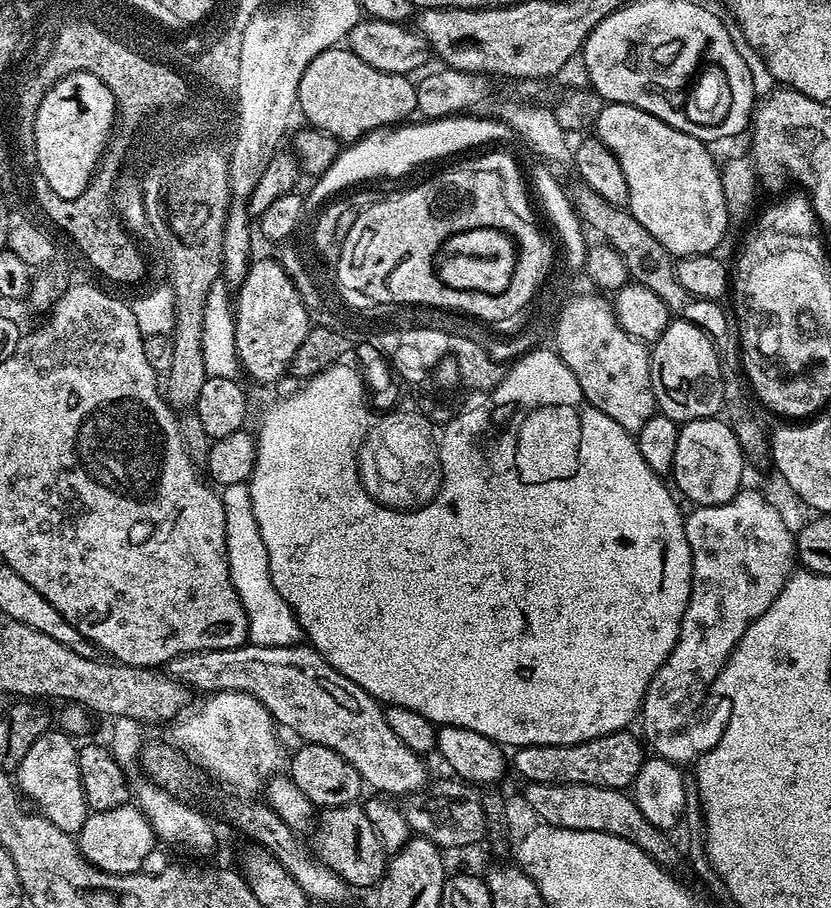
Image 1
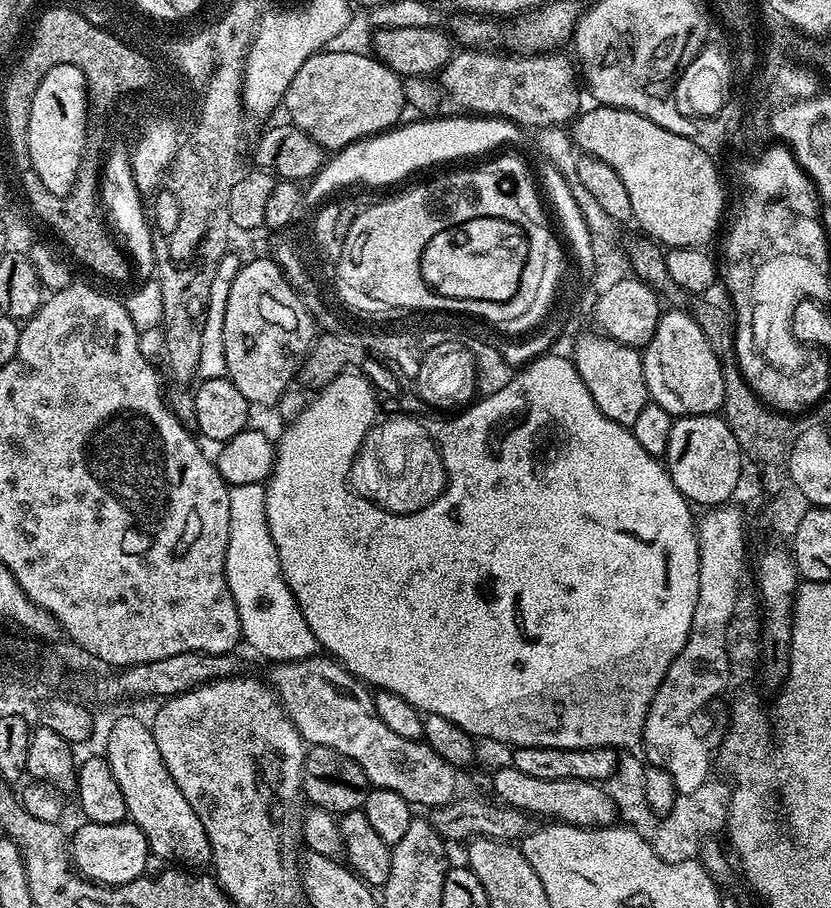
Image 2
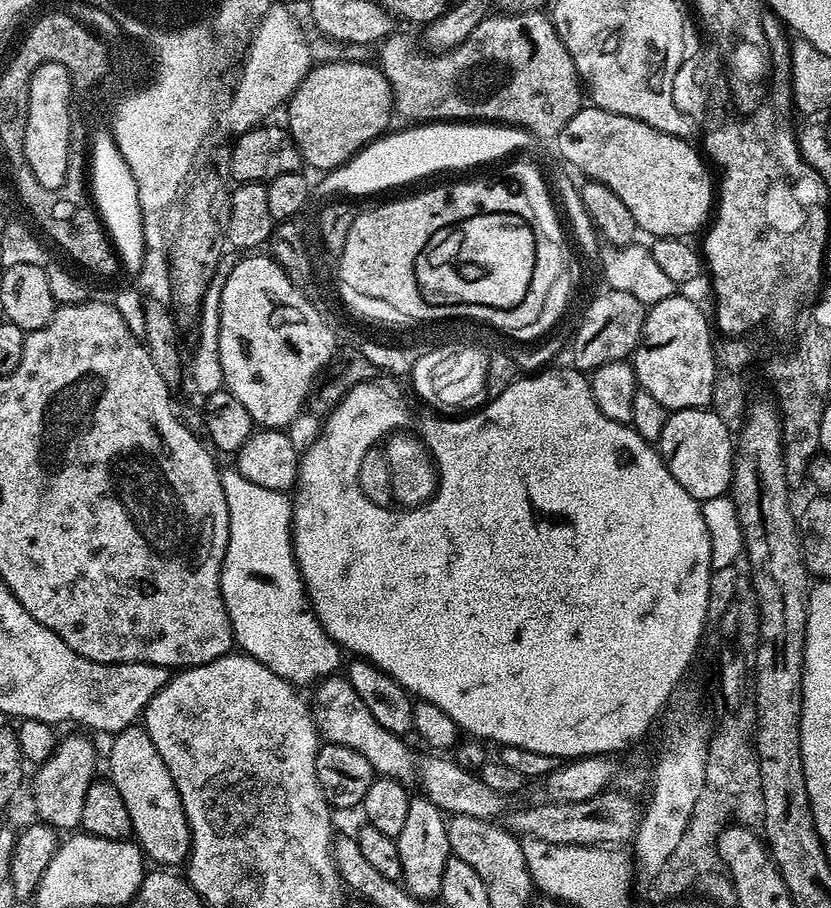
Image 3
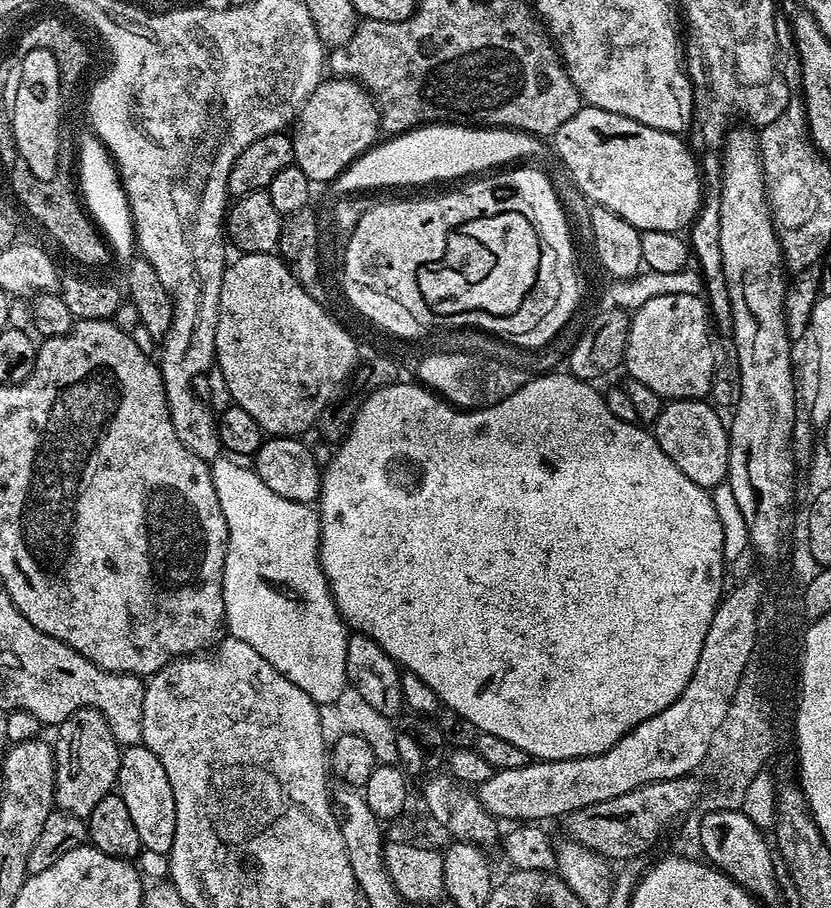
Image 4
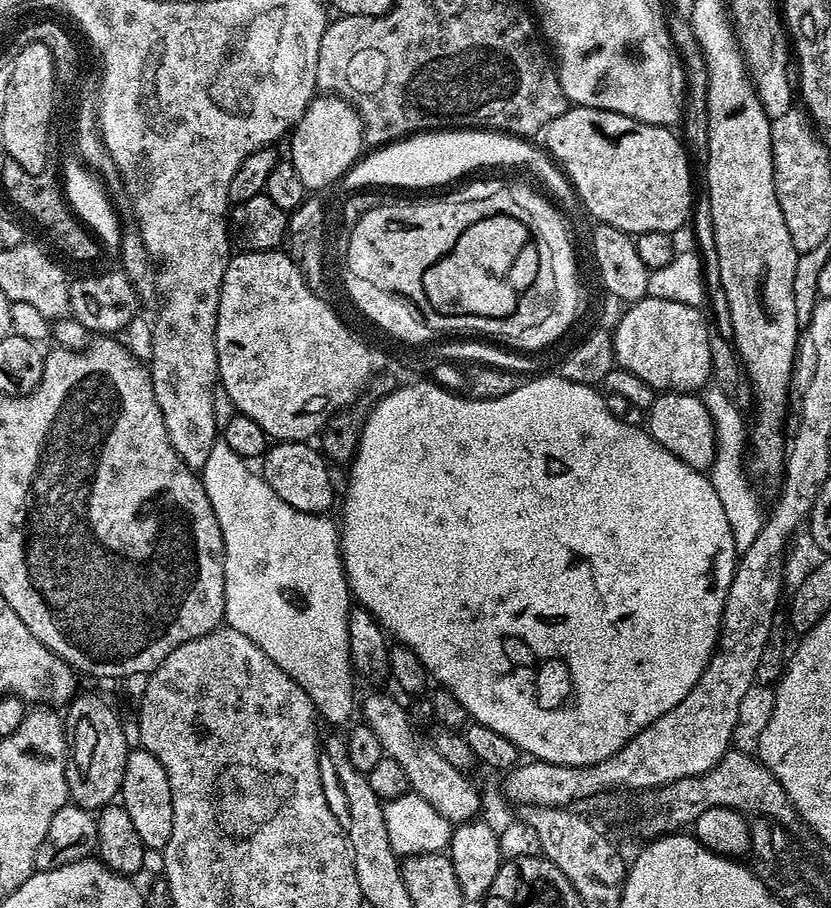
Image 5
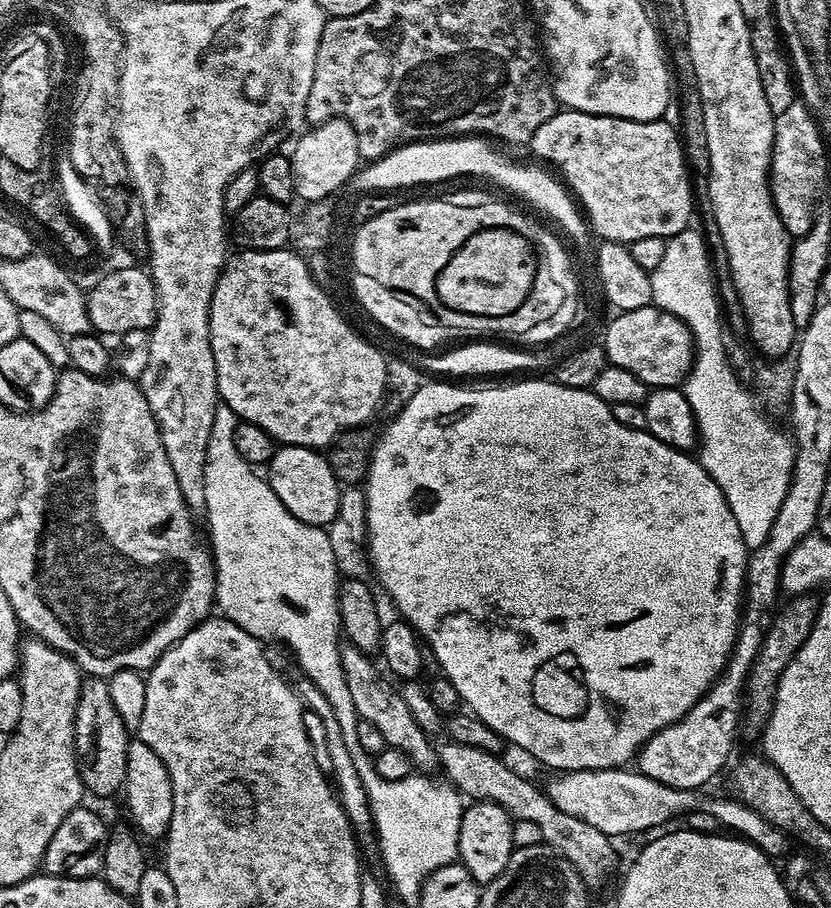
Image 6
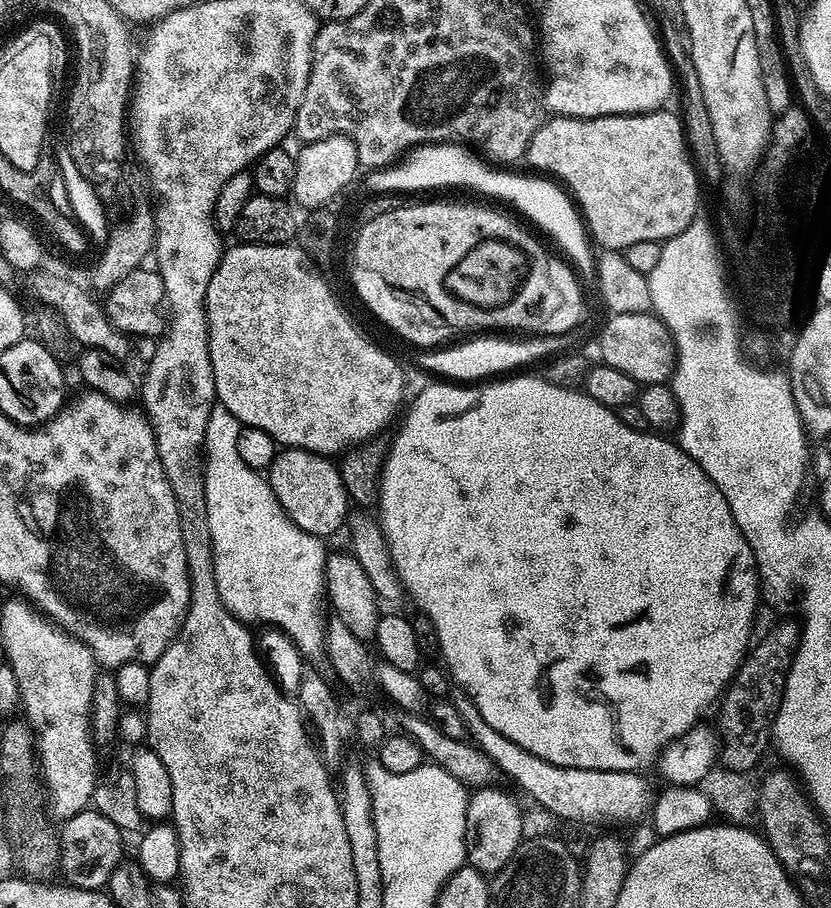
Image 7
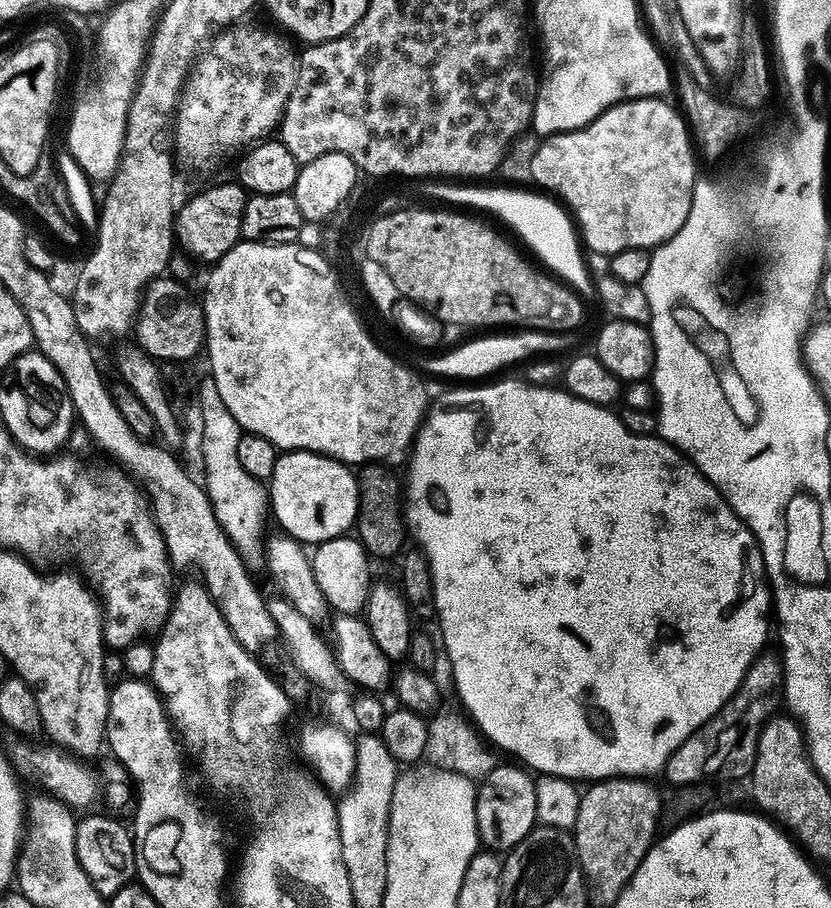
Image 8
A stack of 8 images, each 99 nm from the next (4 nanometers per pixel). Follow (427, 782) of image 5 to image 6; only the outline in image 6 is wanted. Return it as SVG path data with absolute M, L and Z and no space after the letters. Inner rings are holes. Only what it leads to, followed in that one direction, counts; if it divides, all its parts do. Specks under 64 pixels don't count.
M345 643L341 647L340 657L342 670L346 674L346 686L350 686L350 695L354 701L357 717L371 722L382 733L387 747L400 749L417 773L432 774L432 771L435 773L438 768L436 744L430 739L428 733L422 730L422 726L414 722L414 714L410 714L410 706L406 706L400 688L383 671L380 673L372 665L373 657L369 653L358 650L352 644Z

